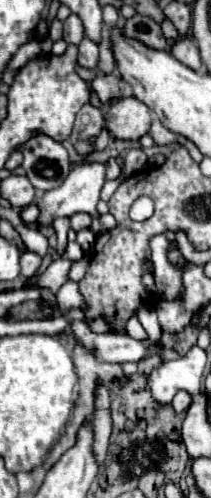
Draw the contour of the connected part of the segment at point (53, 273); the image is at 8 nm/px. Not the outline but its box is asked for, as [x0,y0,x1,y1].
[24,259,72,293]

